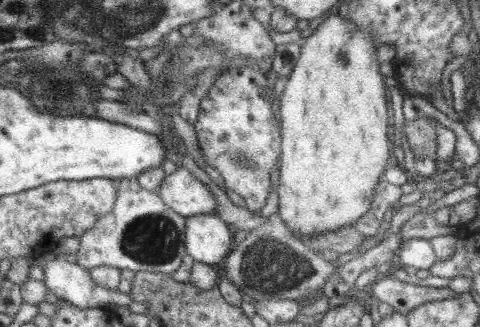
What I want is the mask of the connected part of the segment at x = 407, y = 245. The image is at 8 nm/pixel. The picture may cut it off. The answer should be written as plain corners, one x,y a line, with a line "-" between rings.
415,238
401,241
395,258
396,266
413,267
415,270
429,269
435,261
429,240

